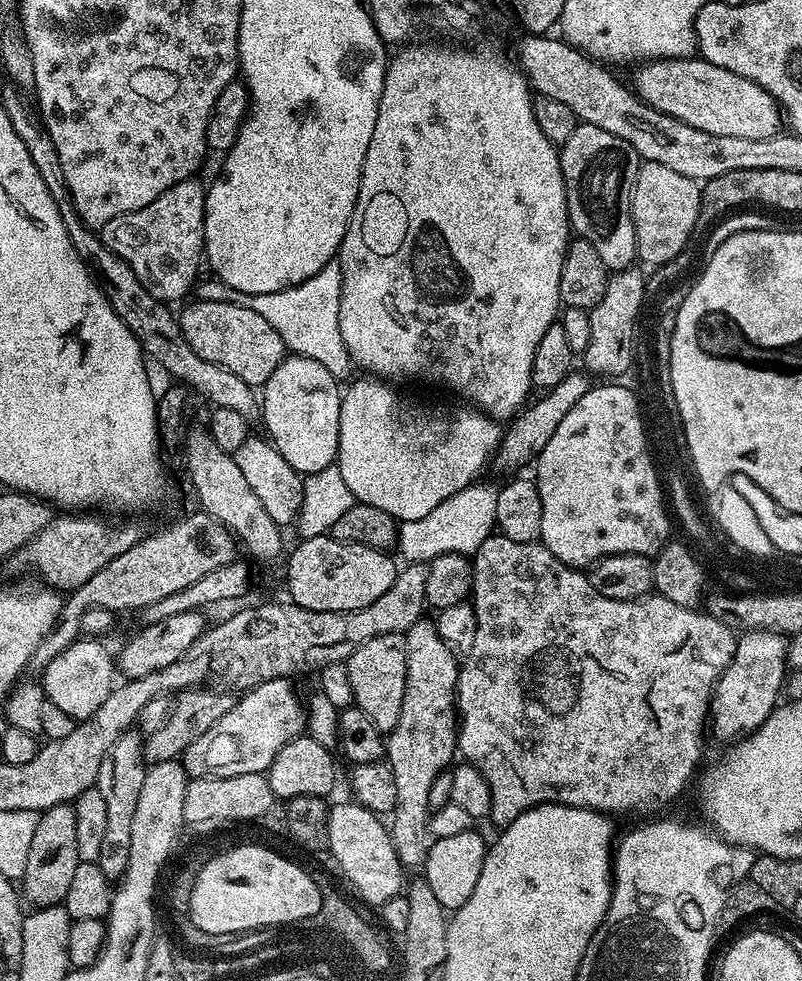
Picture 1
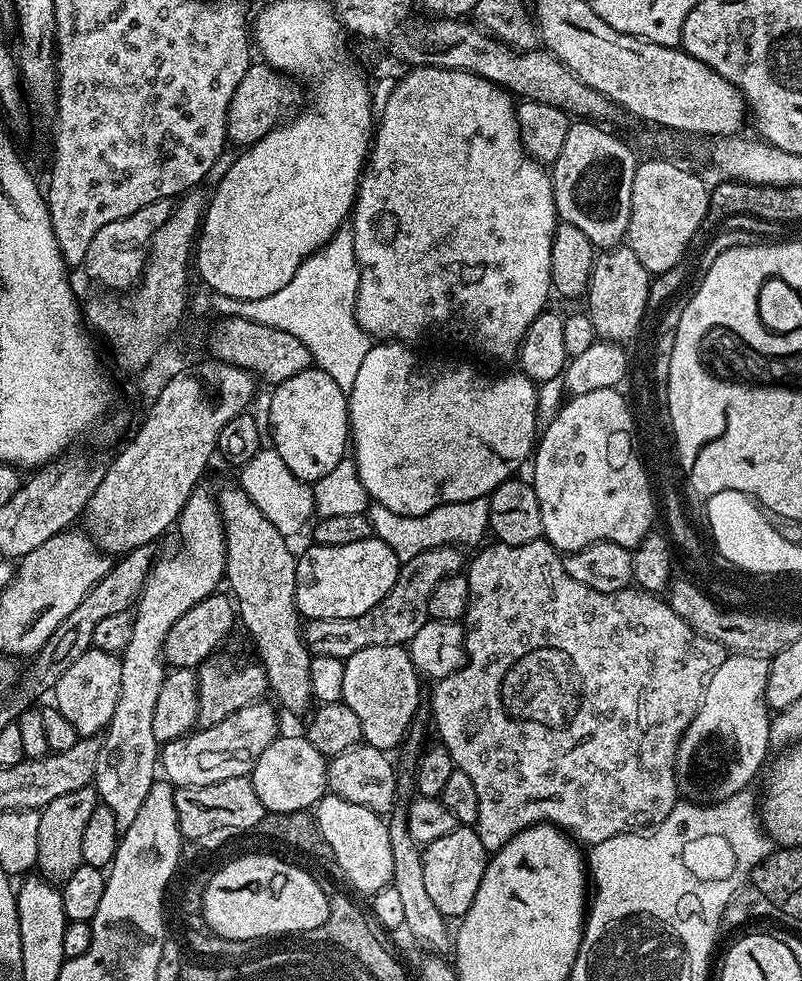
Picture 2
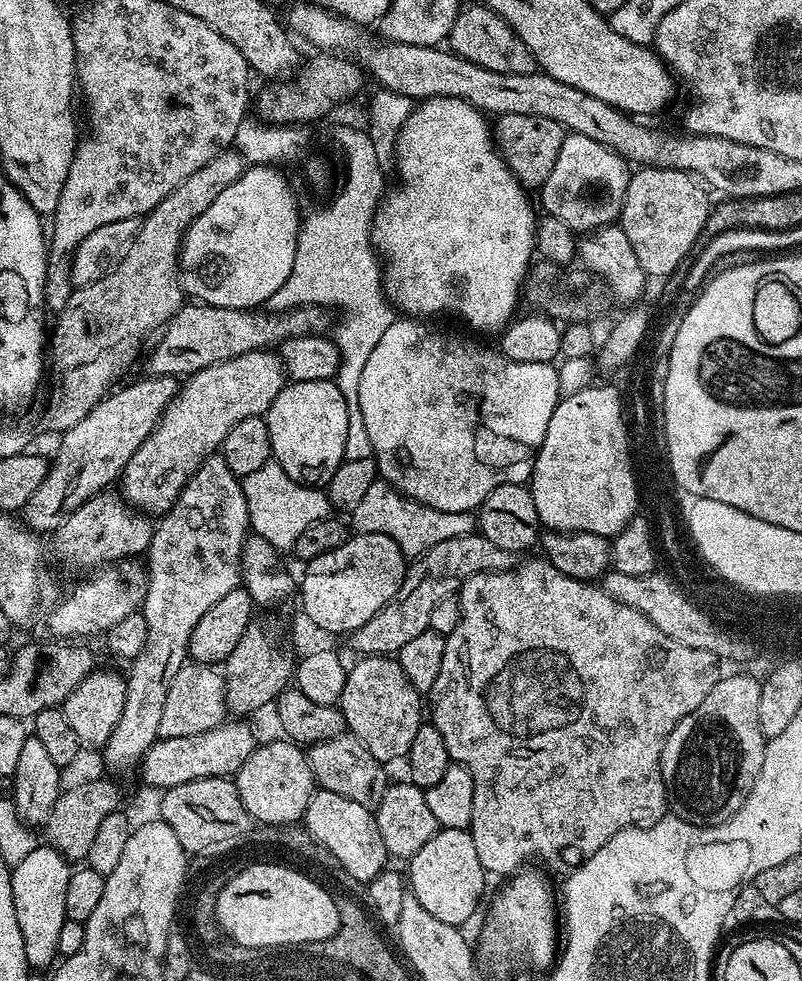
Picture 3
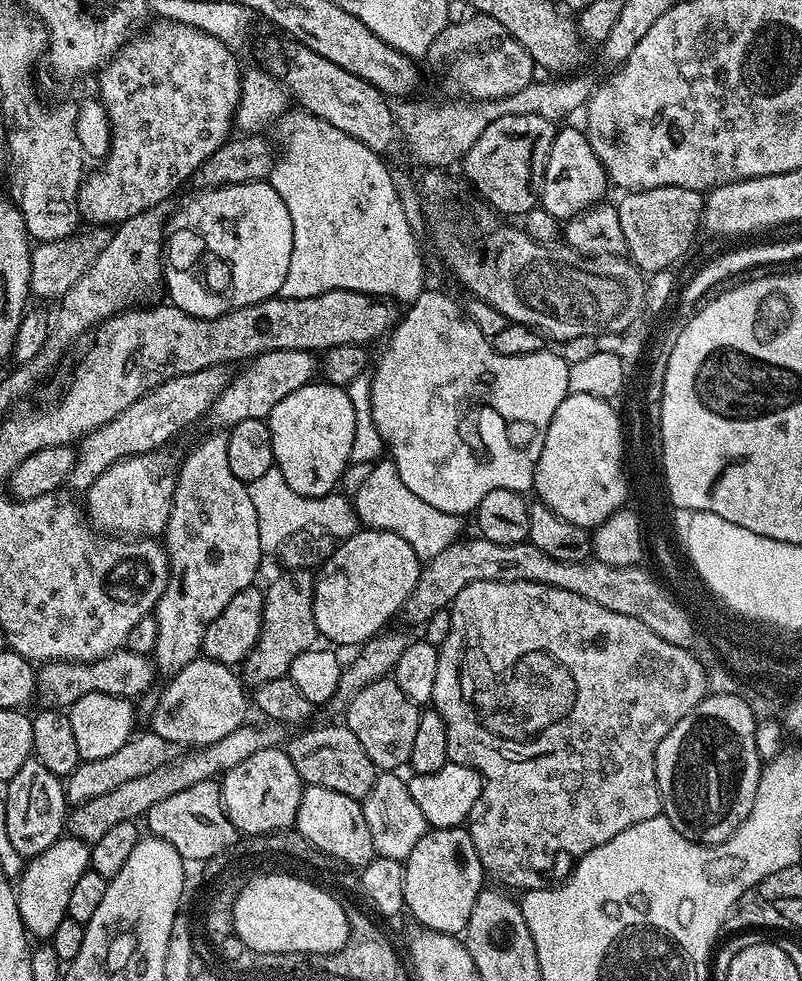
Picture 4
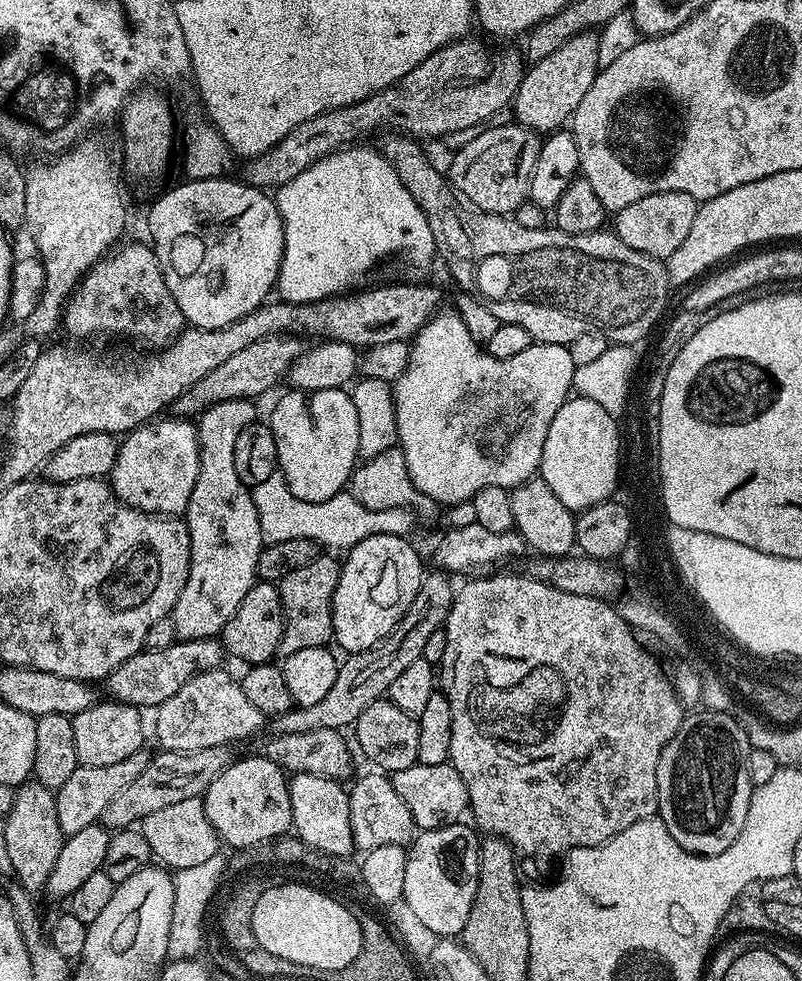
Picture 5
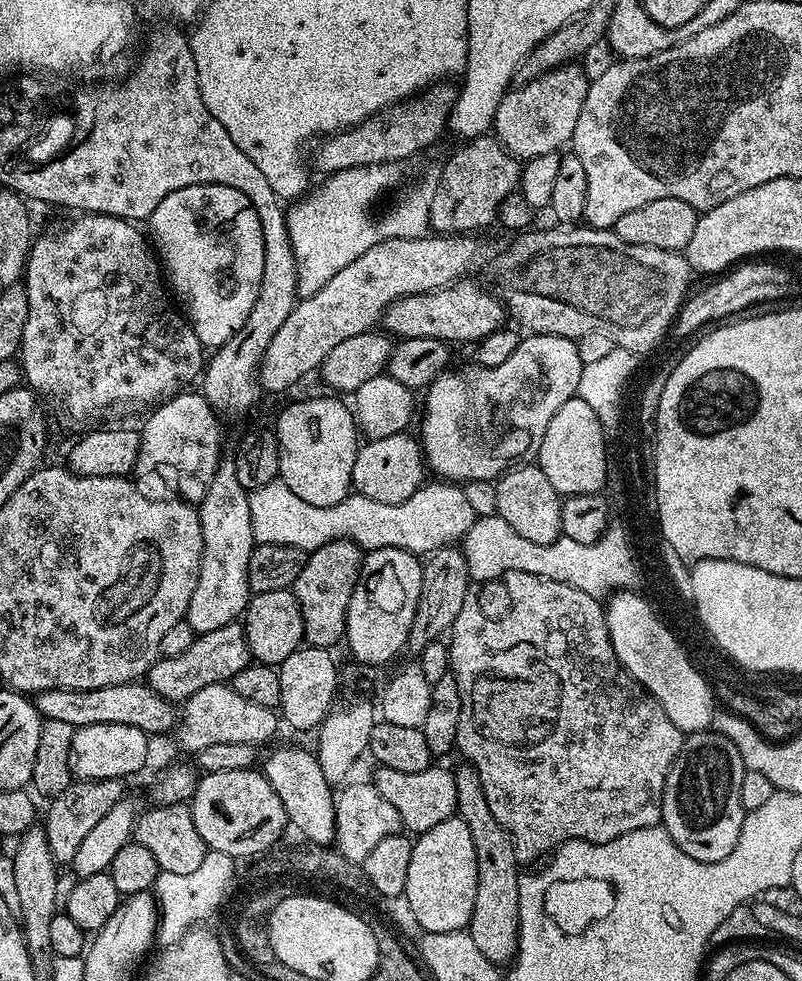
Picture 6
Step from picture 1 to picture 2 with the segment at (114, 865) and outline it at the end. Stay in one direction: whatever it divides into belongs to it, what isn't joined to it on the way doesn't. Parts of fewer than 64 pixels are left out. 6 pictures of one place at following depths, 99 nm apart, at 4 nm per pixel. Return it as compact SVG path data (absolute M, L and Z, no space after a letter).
M197 490L186 502L174 525L176 541L155 557L148 573L148 580L144 589L140 591L140 599L134 605L134 634L130 634L130 646L120 656L122 666L122 690L118 694L118 706L114 706L114 718L110 718L108 727L100 740L98 750L98 766L94 787L99 803L110 806L114 814L114 822L118 822L121 830L128 828L134 822L138 810L142 810L142 802L146 802L146 794L150 794L150 786L158 779L158 765L160 762L161 744L154 738L154 706L158 702L158 693L162 690L162 682L166 675L166 661L164 658L164 643L166 634L170 634L170 626L190 610L190 606L198 606L208 596L217 591L216 588L225 579L226 566L226 538L224 537L224 523L220 517L220 508L216 504L216 497L210 491Z

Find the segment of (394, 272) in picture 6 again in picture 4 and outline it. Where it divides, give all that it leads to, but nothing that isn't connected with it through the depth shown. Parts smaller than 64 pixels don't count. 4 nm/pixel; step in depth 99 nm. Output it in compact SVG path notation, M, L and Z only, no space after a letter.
M219 364L194 374L178 374L150 390L134 406L126 406L118 418L98 426L98 430L88 433L79 441L76 448L74 470L68 484L71 487L87 490L90 485L114 462L124 460L127 456L140 456L143 452L163 449L179 432L184 432L195 420L200 420L211 413L212 404L230 383L229 365Z

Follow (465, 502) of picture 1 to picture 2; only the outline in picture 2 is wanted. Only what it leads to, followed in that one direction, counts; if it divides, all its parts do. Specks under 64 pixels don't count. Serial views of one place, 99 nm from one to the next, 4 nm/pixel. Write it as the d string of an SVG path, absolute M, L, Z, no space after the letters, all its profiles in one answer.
M483 497L468 502L446 503L424 515L404 516L374 502L369 505L366 515L371 522L373 535L386 542L400 562L404 563L426 550L441 548L443 545L465 546L464 544L476 543L479 545L488 532L489 504Z

